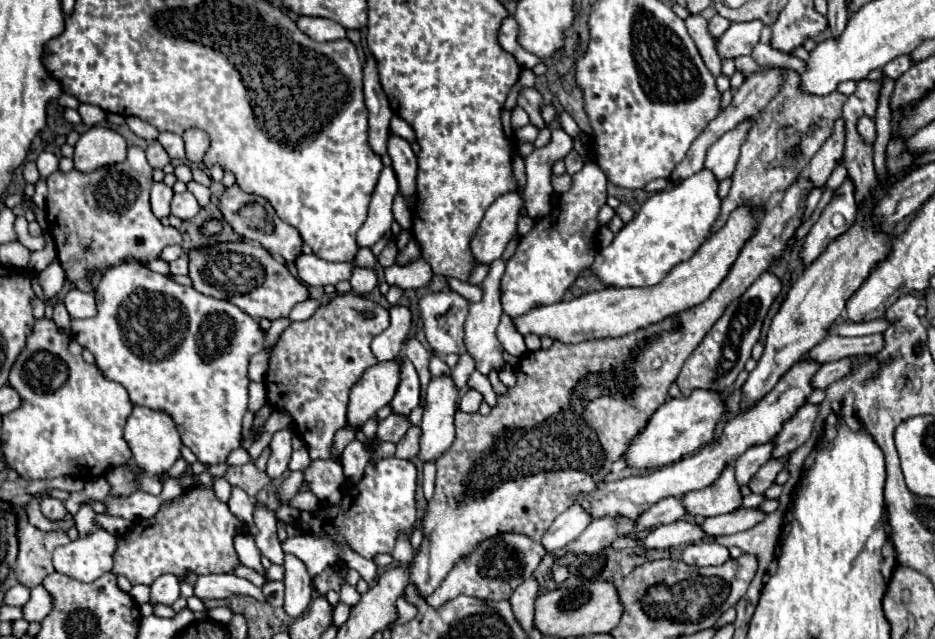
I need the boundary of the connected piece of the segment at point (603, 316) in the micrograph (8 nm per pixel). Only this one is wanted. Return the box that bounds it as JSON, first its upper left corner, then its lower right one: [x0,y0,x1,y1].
[512,204,758,344]

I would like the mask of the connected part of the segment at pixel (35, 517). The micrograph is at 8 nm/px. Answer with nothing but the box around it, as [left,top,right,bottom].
[26,495,68,530]

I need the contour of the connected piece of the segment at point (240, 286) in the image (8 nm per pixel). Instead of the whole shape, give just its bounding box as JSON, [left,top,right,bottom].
[188,242,308,320]

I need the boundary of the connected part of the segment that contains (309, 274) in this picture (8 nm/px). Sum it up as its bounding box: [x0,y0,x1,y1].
[296,254,356,286]

